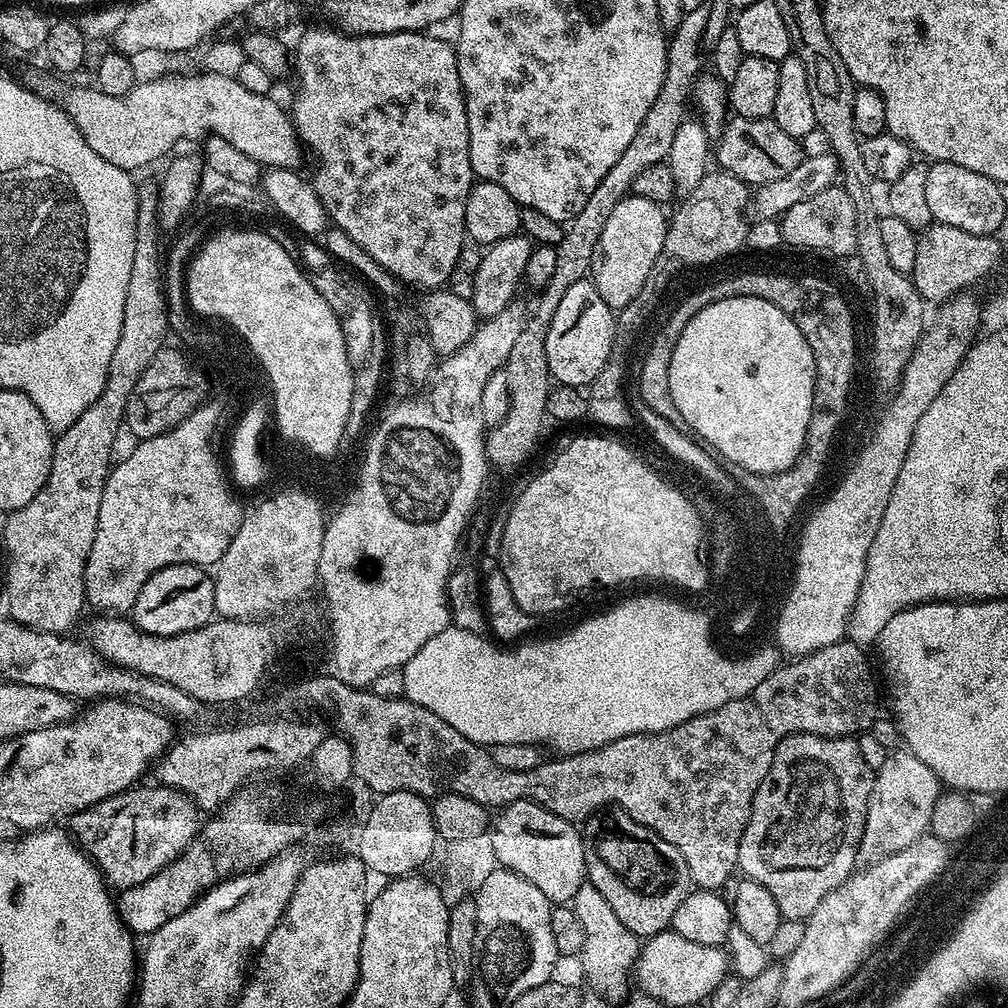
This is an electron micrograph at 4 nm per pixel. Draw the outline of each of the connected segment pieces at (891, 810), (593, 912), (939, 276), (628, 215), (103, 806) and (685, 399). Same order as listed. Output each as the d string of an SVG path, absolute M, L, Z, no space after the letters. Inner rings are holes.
M896 750L889 754L886 762L875 769L872 778L866 826L860 839L859 863L864 866L876 864L921 839L929 831L930 814L934 814L934 802L938 802L940 795L941 782L934 770L926 766L926 762L907 750Z
M587 882L583 884L570 906L578 914L578 922L582 922L582 930L586 930L582 961L584 960L584 976L589 984L587 987L609 1005L616 1003L619 1005L630 995L628 984L630 988L636 958L640 955L642 947L641 941L633 932L626 930L622 922L618 922L618 914L610 910L606 898L602 898L602 894L598 894L598 890L594 890L592 884Z
M933 223L918 237L917 257L911 270L912 283L929 303L941 304L988 277L1002 262L1000 238L969 234L956 226Z
M629 194L618 202L618 206L614 206L610 219L606 221L602 238L598 238L598 246L594 250L590 279L598 294L602 294L602 302L609 304L613 310L621 310L633 302L645 285L666 238L668 220L664 211L650 198Z
M133 786L70 818L71 835L113 889L133 888L191 848L202 828L201 809L177 788Z
M726 298L725 300L715 300L710 306L700 308L698 314L694 314L694 318L690 318L686 322L686 330L682 330L682 334L674 346L674 354L670 358L670 394L674 398L674 406L678 406L678 414L682 414L689 429L713 453L730 459L731 462L736 462L746 471L756 472L758 476L775 476L779 472L786 472L795 466L807 438L815 385L814 354L810 350L806 338L802 338L802 330L789 313L778 310L778 306L773 306L771 302L762 302L762 298Z

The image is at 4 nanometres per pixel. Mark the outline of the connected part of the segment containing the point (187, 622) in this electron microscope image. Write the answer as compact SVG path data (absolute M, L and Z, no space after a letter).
M175 564L158 570L146 582L146 586L142 586L130 619L146 634L174 636L198 630L203 624L209 624L216 615L213 573L199 564Z

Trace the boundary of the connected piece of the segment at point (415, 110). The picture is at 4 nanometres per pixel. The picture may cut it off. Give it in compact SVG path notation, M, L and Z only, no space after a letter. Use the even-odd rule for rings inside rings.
M327 26L327 27L328 27L328 28L312 28L312 29L310 29L310 30L309 30L309 32L308 32L308 33L306 33L306 34L305 34L305 36L304 36L304 37L302 37L302 38L301 38L301 40L300 40L300 41L298 41L298 42L297 42L297 44L296 44L296 48L295 48L295 44L294 44L294 76L295 76L295 72L296 72L296 93L294 93L294 94L293 94L293 96L292 96L292 108L291 108L291 107L290 107L290 115L291 115L291 118L292 118L292 124L293 124L293 125L294 125L294 127L295 127L295 128L296 128L296 135L297 135L297 136L299 136L299 137L300 137L300 142L301 142L301 145L303 145L303 147L304 147L304 148L305 148L305 149L307 149L307 151L308 151L308 148L309 148L309 150L310 150L310 151L312 151L312 152L317 152L317 156L316 156L316 173L314 173L314 174L313 174L313 176L310 176L310 183L311 183L311 185L312 185L312 189L314 189L314 191L316 191L316 193L317 193L317 194L318 194L318 198L319 198L319 199L320 199L320 201L321 201L321 202L322 202L322 206L323 206L323 207L324 207L324 211L325 211L325 212L327 212L327 213L328 213L328 219L329 219L329 221L331 221L331 223L332 223L332 224L333 224L333 225L335 225L335 227L337 227L337 228L341 228L341 230L343 230L343 231L345 231L345 232L346 232L346 234L348 234L348 235L349 235L349 237L350 237L350 238L352 238L352 239L353 239L353 240L354 240L354 242L356 242L356 243L357 243L357 244L358 244L358 246L360 246L360 247L361 247L361 248L362 248L362 250L366 250L366 252L367 252L367 253L368 253L368 254L370 254L370 256L371 256L371 257L372 257L372 258L374 258L374 260L375 260L375 261L376 261L376 262L378 262L378 263L380 263L380 264L381 264L381 266L382 266L382 267L384 267L384 268L385 268L385 270L386 270L386 271L388 271L388 272L389 272L389 273L390 273L390 274L392 274L392 275L394 275L394 276L396 276L396 277L397 277L397 279L399 279L399 280L400 280L400 282L401 282L401 284L402 284L402 285L404 285L404 286L407 286L407 287L408 287L408 288L409 288L409 289L410 289L410 287L412 287L412 288L424 288L424 289L423 289L423 290L437 290L437 289L443 289L443 288L444 288L444 287L445 287L445 285L447 285L447 282L448 282L448 279L449 279L449 278L450 278L450 274L451 274L451 273L452 273L452 271L453 271L453 270L454 270L454 262L456 262L456 261L457 261L457 260L458 260L458 254L459 254L459 253L460 253L460 249L461 249L461 248L463 248L463 247L464 247L464 245L465 245L465 243L466 243L466 233L465 233L465 231L464 231L464 219L465 219L465 218L466 218L466 198L467 198L467 197L468 197L468 195L469 195L469 194L470 194L470 190L471 190L471 189L472 189L472 185L473 185L473 183L474 183L474 177L473 177L473 175L472 175L472 167L471 167L471 166L470 166L470 126L469 126L469 125L468 125L468 119L467 119L467 118L466 118L466 102L465 102L465 101L464 101L464 91L463 91L463 90L462 90L462 82L461 82L461 81L460 81L460 79L459 79L459 78L458 78L458 62L457 62L457 61L456 61L456 50L455 50L455 47L453 47L453 45L452 45L452 44L451 44L451 43L449 43L449 41L448 41L448 44L447 44L447 42L446 42L446 41L444 41L444 40L439 40L439 38L438 38L438 37L436 37L436 36L428 36L428 35L432 35L432 34L425 34L425 33L424 33L424 32L395 32L395 33L394 33L394 34L378 34L378 35L377 35L377 36L353 36L353 35L351 35L351 34L349 34L349 33L347 33L347 32L342 32L342 31L339 31L339 30L337 30L337 29L336 29L336 28L335 28L335 27L332 27L332 26Z

